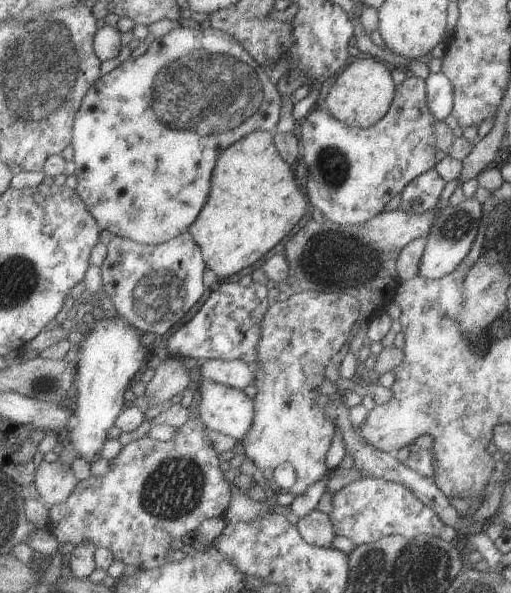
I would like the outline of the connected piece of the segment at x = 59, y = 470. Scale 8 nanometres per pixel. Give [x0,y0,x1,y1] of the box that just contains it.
[36,460,78,506]

